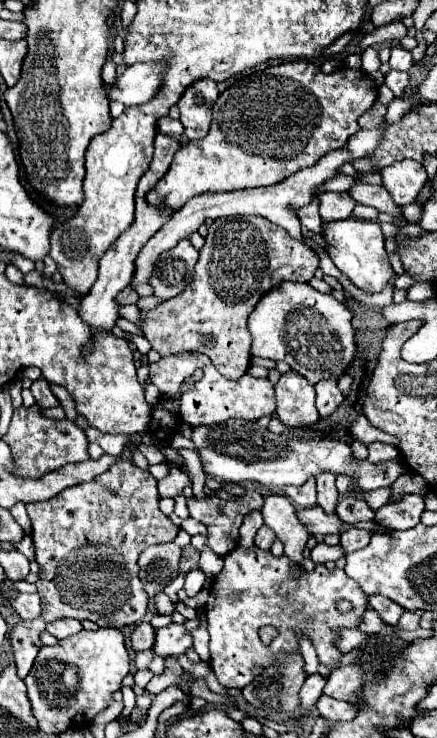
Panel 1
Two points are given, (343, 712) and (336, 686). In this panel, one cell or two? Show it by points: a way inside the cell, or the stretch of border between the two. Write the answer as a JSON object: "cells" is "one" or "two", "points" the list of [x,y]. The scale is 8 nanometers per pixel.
{"cells":"two","points":[[323,693],[325,695],[331,696],[332,698],[335,698],[336,700],[347,701],[351,703]]}

